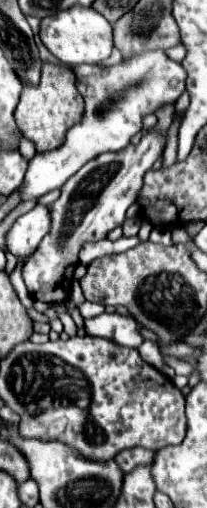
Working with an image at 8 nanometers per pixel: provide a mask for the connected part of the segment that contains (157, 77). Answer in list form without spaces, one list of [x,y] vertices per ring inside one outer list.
[[[164,51],[140,53],[134,55],[130,61],[106,69],[98,65],[78,65],[74,67],[74,75],[78,79],[78,93],[86,103],[84,117],[68,131],[66,143],[62,147],[40,153],[30,161],[24,177],[22,201],[38,199],[48,191],[60,189],[68,177],[72,177],[84,163],[88,163],[96,155],[124,149],[130,143],[132,135],[142,131],[142,117],[148,113],[156,113],[168,103],[176,103],[186,85],[186,71],[180,63],[168,59]]]

